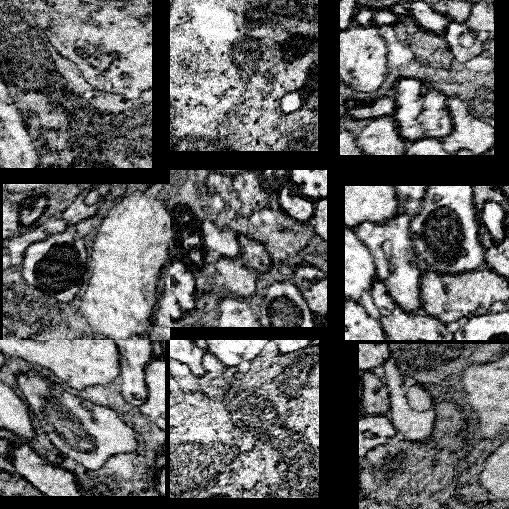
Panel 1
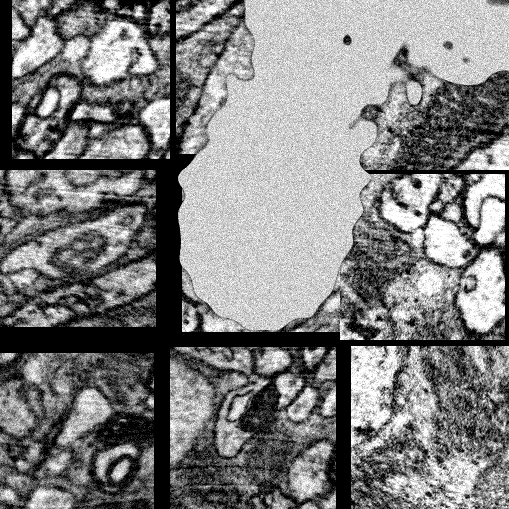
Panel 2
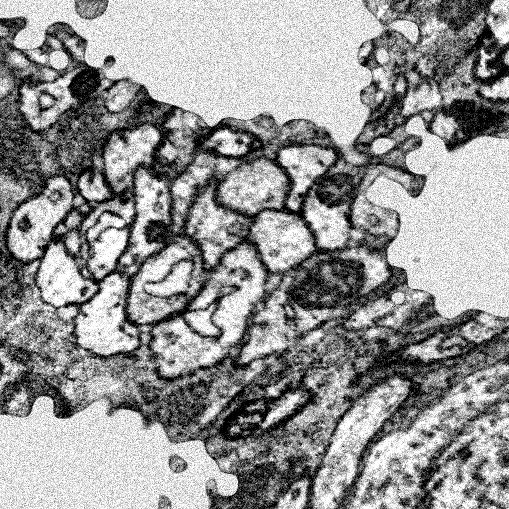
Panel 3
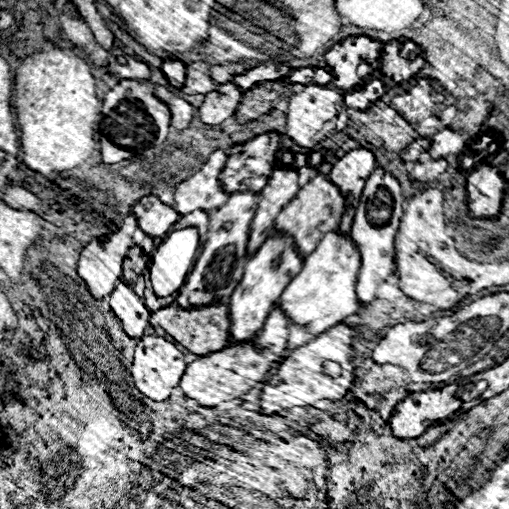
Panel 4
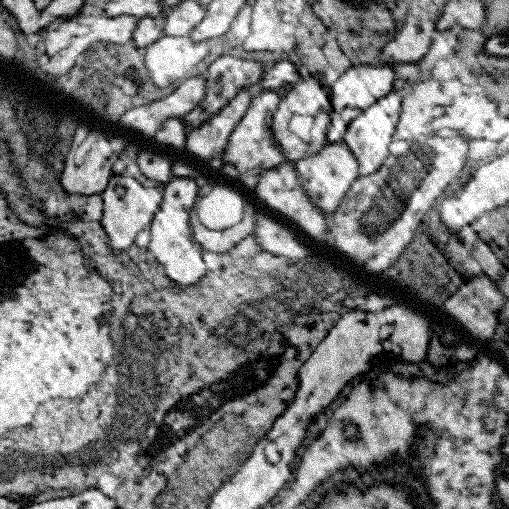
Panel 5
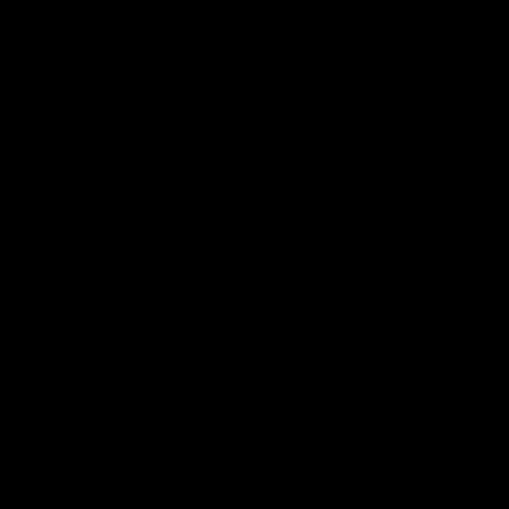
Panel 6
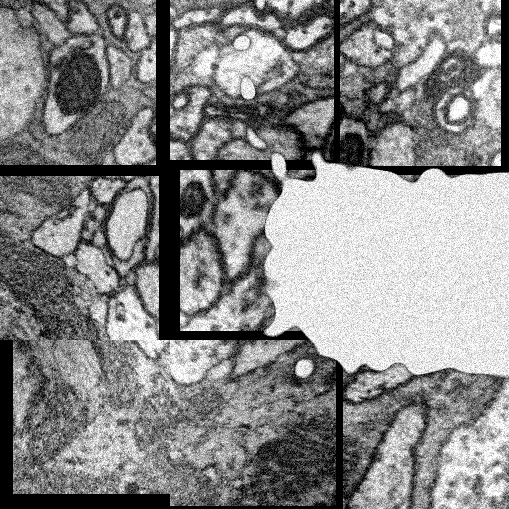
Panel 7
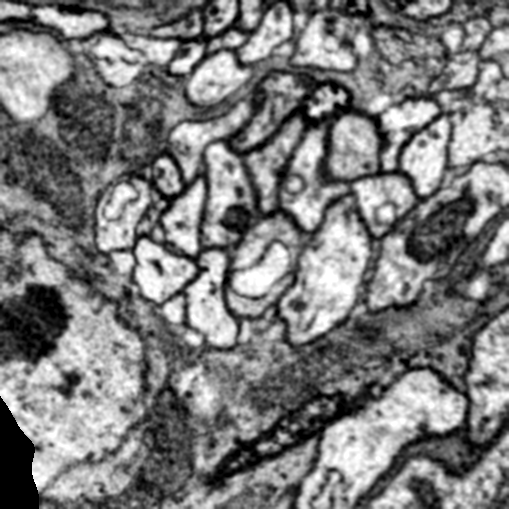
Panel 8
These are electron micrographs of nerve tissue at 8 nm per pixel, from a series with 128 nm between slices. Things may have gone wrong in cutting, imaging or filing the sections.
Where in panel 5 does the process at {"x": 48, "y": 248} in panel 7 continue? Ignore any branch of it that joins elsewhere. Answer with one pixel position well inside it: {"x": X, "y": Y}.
{"x": 93, "y": 177}

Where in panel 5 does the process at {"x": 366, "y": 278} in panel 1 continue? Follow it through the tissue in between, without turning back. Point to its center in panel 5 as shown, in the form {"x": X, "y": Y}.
{"x": 327, "y": 177}

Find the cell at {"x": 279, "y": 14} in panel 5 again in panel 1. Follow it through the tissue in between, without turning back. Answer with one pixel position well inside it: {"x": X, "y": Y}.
{"x": 358, "y": 56}

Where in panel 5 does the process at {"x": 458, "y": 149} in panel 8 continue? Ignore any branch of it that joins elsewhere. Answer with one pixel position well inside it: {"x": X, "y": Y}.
{"x": 439, "y": 105}

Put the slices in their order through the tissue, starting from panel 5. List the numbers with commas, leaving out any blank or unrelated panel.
5, 8, 3, 2, 7, 4, 1

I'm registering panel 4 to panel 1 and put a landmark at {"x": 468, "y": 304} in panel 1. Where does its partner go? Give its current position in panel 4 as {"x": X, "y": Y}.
{"x": 176, "y": 340}

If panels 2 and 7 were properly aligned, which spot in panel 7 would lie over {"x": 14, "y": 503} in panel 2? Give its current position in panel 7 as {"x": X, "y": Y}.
{"x": 369, "y": 127}

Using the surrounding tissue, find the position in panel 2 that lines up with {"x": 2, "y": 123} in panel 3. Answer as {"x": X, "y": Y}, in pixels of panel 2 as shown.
{"x": 201, "y": 440}

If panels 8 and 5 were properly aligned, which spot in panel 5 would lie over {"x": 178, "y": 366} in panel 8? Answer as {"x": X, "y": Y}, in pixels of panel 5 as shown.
{"x": 138, "y": 311}

